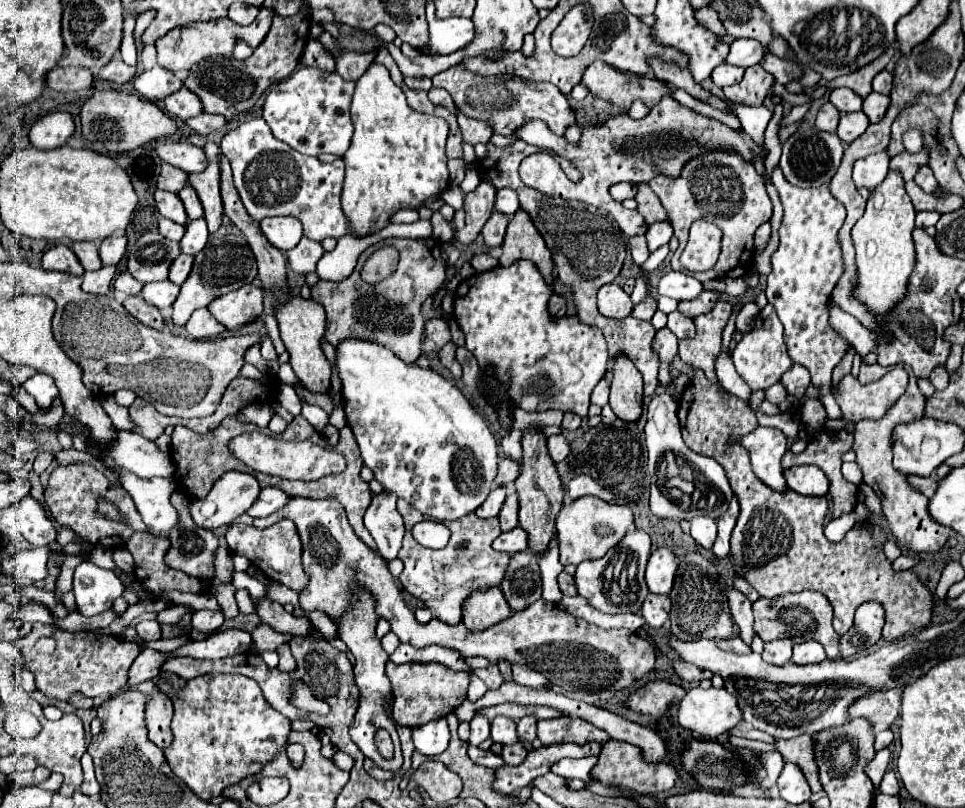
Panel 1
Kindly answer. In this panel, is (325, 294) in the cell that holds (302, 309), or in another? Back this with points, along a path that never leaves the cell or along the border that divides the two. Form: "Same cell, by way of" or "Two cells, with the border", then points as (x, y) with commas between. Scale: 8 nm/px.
Two cells, with the border (311, 299), (314, 300), (314, 302), (318, 301), (318, 304), (321, 304), (324, 307), (327, 322), (325, 327), (325, 337)

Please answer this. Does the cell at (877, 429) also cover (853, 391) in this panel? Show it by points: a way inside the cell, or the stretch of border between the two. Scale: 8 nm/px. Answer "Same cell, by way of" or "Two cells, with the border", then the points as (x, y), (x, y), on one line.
Two cells, with the border (855, 423), (867, 419), (879, 420), (890, 411), (890, 408), (894, 406), (898, 398), (903, 396), (907, 390), (909, 382), (907, 368)

